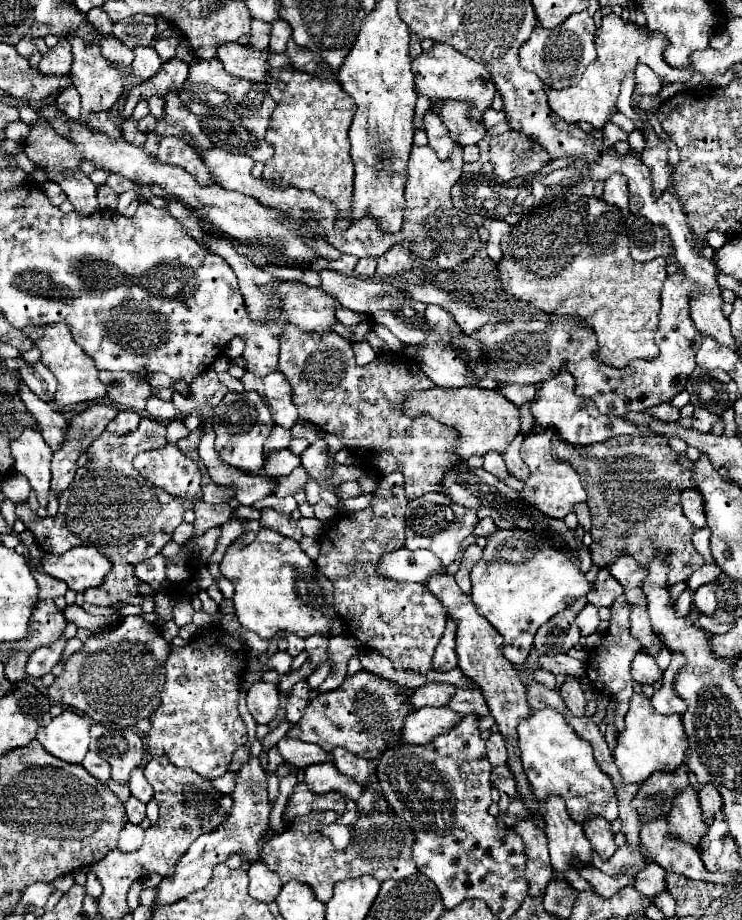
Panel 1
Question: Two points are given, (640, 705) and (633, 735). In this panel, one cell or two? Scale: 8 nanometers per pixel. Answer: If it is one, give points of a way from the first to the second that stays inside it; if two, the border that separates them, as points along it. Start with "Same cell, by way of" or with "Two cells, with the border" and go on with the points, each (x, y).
Same cell, by way of (637, 720)

